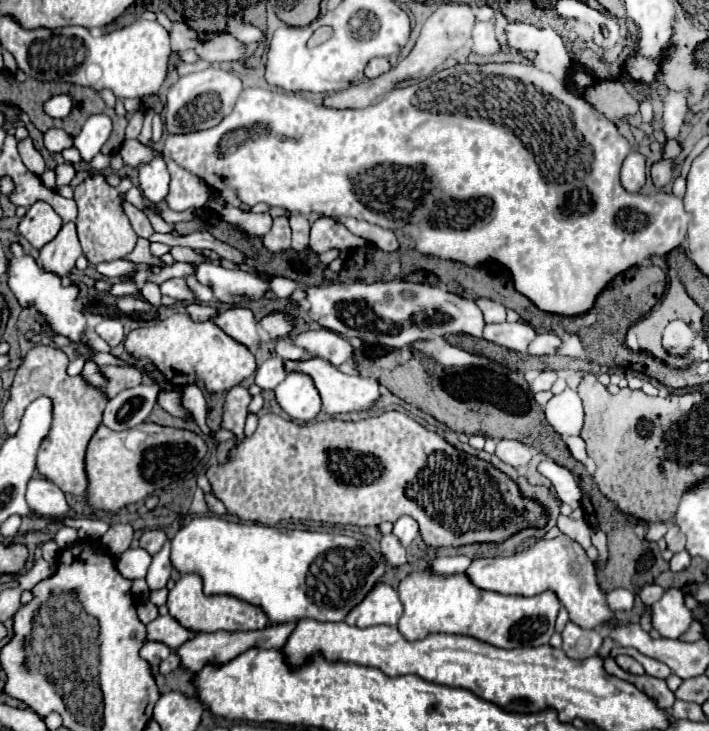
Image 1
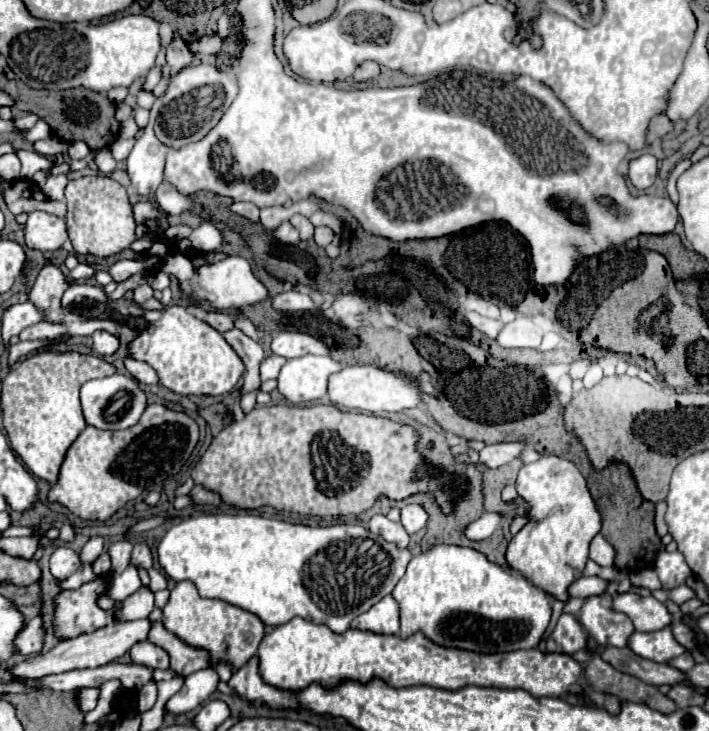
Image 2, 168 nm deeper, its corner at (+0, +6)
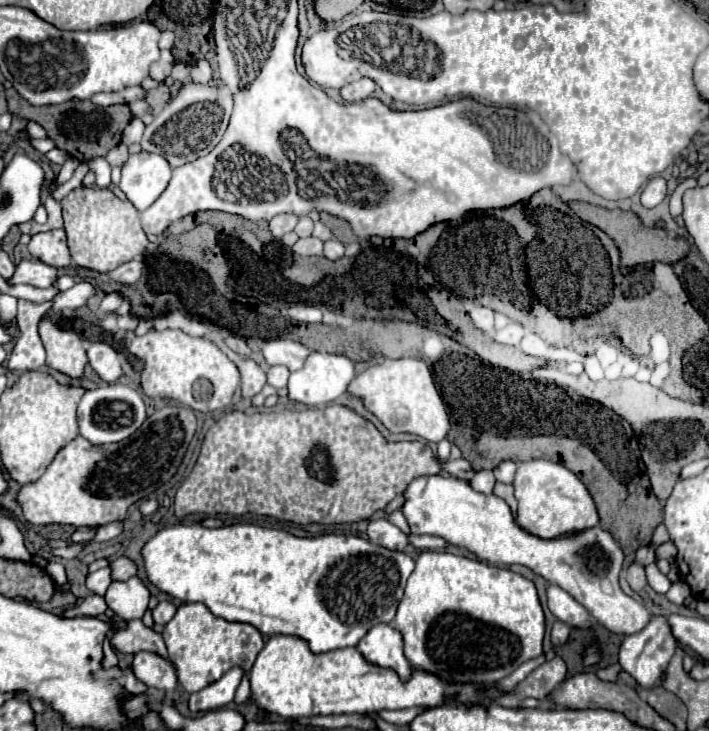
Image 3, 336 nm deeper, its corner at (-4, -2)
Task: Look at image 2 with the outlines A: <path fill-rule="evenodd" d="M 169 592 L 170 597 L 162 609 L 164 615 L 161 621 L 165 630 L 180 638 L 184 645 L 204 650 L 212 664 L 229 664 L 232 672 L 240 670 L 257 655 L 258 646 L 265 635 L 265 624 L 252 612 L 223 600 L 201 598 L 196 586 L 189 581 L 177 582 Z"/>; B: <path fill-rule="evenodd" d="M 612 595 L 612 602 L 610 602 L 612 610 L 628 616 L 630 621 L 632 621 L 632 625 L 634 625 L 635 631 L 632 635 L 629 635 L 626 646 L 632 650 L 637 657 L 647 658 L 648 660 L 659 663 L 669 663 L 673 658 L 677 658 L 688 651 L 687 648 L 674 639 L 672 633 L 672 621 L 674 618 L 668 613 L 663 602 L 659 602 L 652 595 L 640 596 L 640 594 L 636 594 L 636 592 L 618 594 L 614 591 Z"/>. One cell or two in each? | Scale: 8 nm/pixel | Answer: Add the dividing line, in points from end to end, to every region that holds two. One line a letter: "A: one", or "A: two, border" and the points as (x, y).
A: one
B: two, border (671, 623), (651, 631), (635, 631)

